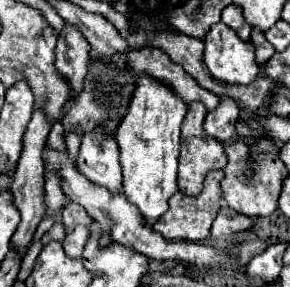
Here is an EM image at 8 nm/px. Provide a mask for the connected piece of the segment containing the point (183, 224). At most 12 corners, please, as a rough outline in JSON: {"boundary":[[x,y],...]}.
{"boundary":[[221,170],[199,196],[177,192],[153,224],[167,240],[201,242],[219,212]]}

